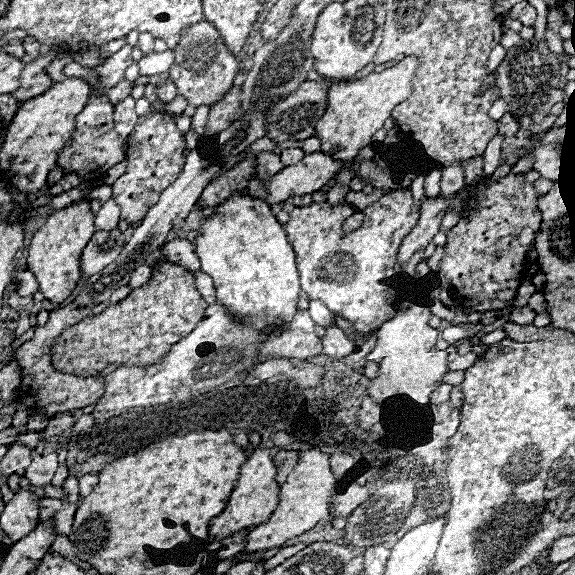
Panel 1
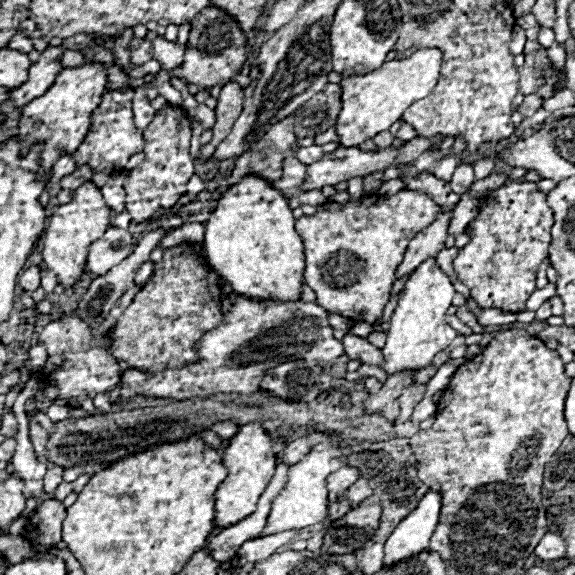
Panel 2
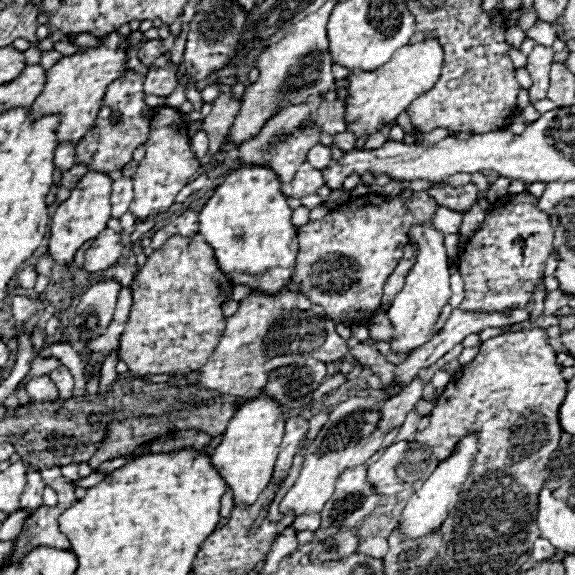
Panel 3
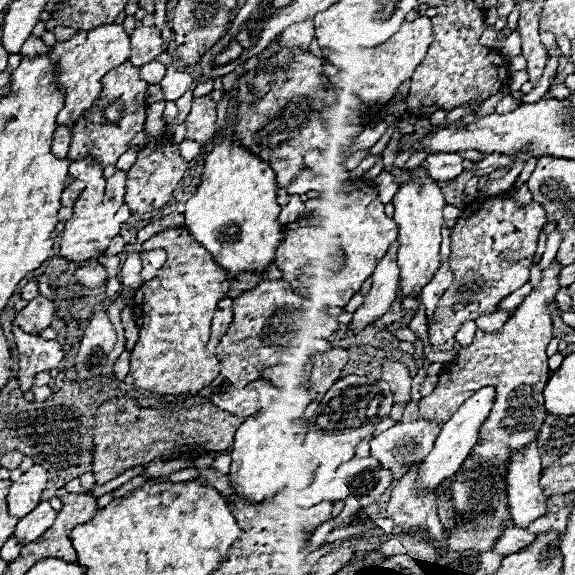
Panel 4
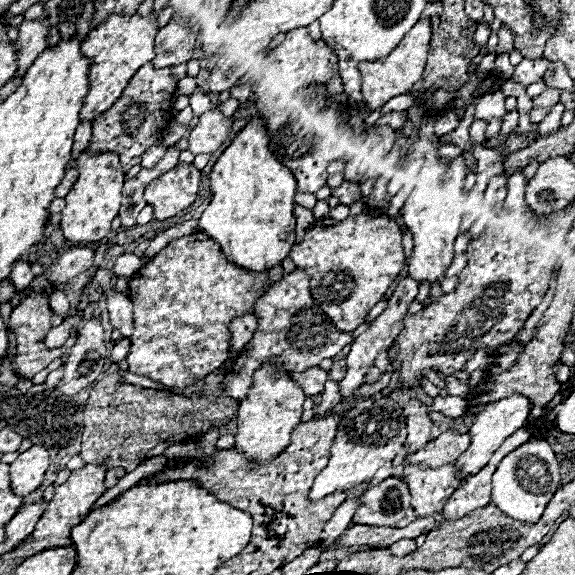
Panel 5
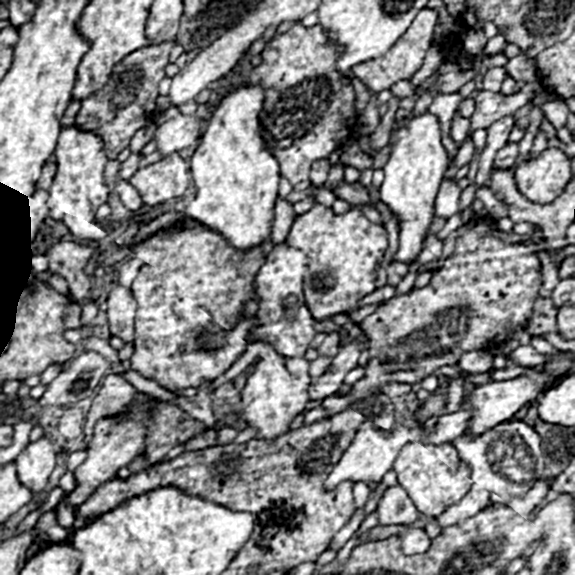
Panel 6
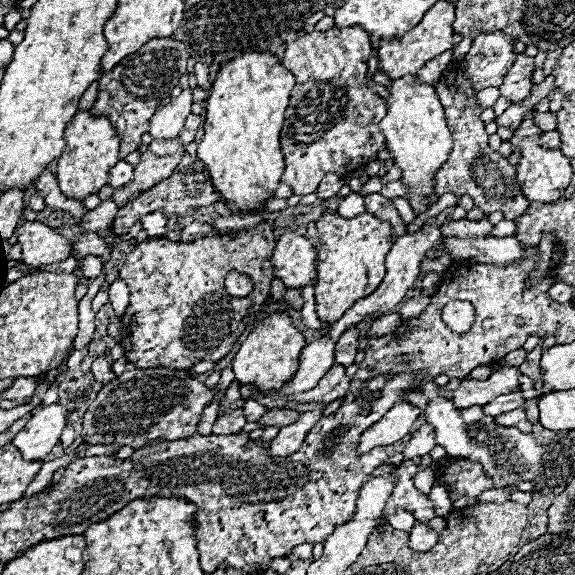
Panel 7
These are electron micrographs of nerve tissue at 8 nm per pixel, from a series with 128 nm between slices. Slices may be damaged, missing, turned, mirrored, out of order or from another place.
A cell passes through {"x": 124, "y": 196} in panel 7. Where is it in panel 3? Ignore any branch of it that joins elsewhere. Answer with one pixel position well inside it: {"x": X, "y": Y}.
{"x": 218, "y": 125}

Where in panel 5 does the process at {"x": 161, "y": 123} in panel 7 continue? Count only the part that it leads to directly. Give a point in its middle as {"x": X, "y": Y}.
{"x": 295, "y": 4}

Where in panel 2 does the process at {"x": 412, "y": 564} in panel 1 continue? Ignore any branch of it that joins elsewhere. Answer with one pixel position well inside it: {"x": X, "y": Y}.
{"x": 412, "y": 535}

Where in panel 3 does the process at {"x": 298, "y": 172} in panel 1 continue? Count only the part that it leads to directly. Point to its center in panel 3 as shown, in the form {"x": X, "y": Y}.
{"x": 573, "y": 143}

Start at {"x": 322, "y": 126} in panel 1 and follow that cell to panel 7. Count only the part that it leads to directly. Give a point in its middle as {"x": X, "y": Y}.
{"x": 404, "y": 55}

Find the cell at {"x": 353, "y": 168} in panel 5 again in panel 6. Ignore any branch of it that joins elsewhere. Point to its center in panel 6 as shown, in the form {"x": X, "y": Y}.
{"x": 336, "y": 176}

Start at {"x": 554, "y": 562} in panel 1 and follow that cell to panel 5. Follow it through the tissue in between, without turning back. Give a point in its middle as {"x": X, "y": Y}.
{"x": 506, "y": 574}

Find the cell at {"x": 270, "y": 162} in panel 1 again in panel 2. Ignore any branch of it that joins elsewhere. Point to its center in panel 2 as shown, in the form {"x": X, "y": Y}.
{"x": 294, "y": 174}

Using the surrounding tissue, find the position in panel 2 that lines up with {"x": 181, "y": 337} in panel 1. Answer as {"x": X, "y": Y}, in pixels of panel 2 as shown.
{"x": 194, "y": 334}

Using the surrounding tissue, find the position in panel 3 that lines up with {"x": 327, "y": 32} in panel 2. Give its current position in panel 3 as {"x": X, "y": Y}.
{"x": 327, "y": 32}

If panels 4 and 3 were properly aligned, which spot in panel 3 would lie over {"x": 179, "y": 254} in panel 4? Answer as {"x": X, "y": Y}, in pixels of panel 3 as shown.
{"x": 189, "y": 257}

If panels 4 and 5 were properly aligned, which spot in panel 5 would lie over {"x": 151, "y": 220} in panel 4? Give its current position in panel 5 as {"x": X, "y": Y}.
{"x": 167, "y": 227}

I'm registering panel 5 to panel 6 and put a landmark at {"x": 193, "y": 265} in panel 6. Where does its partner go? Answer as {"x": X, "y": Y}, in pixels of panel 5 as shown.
{"x": 208, "y": 275}

